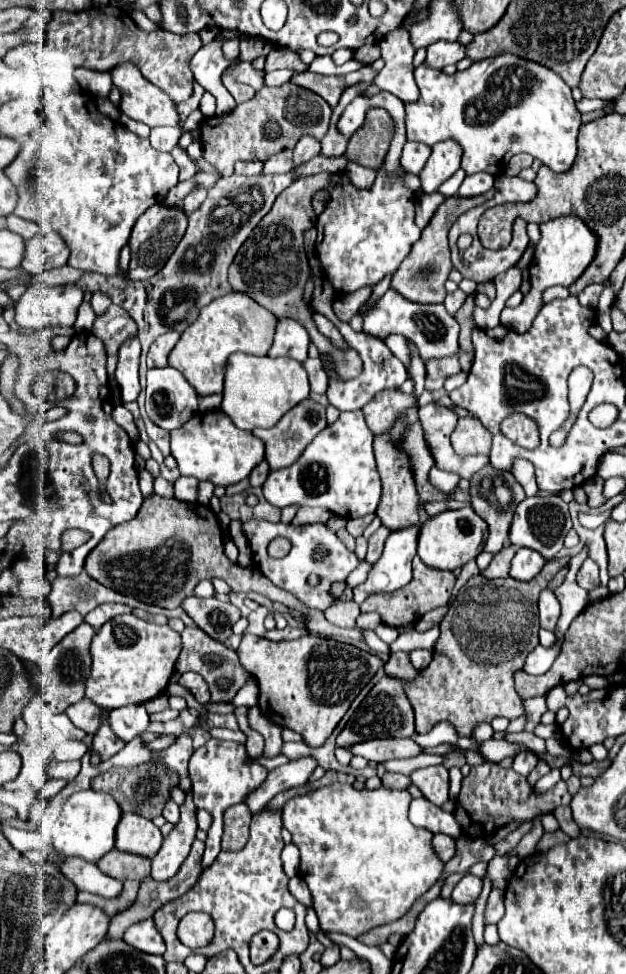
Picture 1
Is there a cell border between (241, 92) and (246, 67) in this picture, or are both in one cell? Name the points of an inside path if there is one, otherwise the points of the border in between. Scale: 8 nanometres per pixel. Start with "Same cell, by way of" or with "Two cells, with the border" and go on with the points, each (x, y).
Two cells, with the border (227, 73), (236, 82), (248, 84), (248, 86), (257, 91)

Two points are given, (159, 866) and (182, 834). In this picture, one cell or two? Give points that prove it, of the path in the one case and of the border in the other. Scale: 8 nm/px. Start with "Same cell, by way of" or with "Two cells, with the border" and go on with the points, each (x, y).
Same cell, by way of (174, 852)

